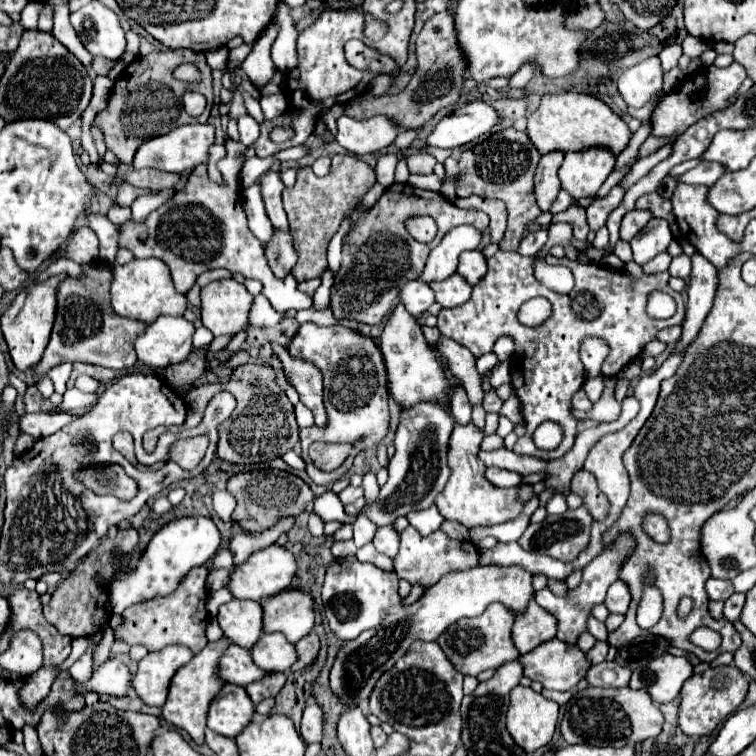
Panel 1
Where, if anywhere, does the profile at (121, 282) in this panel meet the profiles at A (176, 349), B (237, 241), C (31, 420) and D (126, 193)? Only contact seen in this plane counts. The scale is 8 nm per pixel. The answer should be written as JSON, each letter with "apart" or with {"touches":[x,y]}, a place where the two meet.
{"A":{"touches":[166,315]},"B":{"touches":[169,270]},"C":"apart","D":"apart"}

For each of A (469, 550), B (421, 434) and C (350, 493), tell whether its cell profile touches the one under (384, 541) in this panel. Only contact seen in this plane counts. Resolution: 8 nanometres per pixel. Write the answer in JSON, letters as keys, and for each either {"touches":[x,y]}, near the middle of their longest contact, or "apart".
{"A":{"touches":[399,545]},"B":{"touches":[386,524]},"C":"apart"}

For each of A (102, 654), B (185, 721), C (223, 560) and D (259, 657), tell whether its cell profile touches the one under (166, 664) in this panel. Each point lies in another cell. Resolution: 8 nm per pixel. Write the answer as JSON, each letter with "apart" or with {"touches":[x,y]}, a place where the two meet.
{"A":"apart","B":{"touches":[172,678]},"C":"apart","D":"apart"}

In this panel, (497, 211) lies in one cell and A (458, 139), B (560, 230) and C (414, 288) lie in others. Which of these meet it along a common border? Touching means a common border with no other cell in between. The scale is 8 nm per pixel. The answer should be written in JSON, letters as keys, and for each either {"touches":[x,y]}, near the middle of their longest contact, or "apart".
{"A":"apart","B":"apart","C":"apart"}

